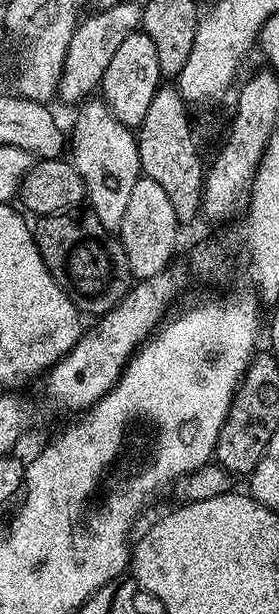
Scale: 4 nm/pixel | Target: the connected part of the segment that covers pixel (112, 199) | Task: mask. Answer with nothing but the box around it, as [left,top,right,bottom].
[70,100,141,232]

